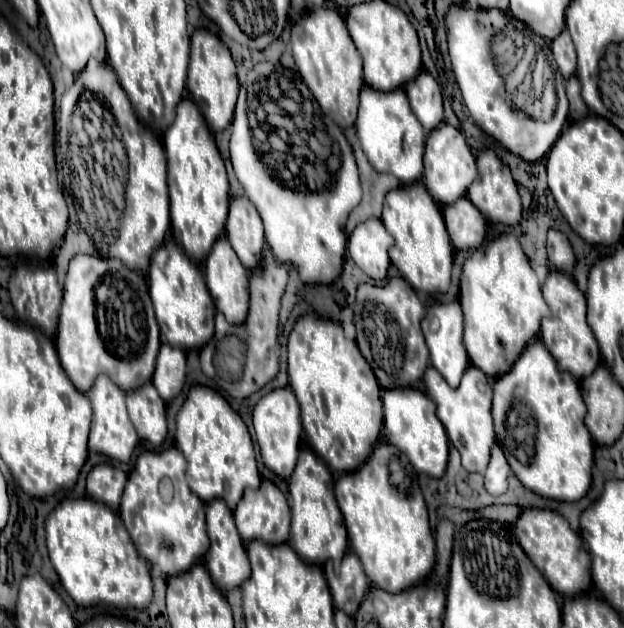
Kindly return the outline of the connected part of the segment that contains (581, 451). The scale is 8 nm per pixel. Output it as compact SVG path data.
M532 339L514 361L510 371L498 375L498 379L494 381L492 419L496 429L496 441L522 485L542 497L550 497L556 501L578 501L586 495L592 483L594 445L590 439L590 431L586 431L584 415L586 405L582 403L578 379L574 379L574 375L570 375L568 371L558 369L556 359L550 355L548 347L540 339Z

